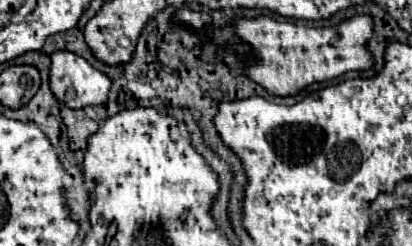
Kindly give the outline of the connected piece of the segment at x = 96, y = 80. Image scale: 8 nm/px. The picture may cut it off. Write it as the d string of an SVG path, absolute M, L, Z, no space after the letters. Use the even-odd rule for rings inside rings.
M60 50L52 54L52 66L50 66L50 86L56 98L60 102L72 106L72 108L84 108L84 106L98 106L108 100L112 80L96 70L88 60L82 56ZM74 88L76 98L70 102L66 100L66 90Z

